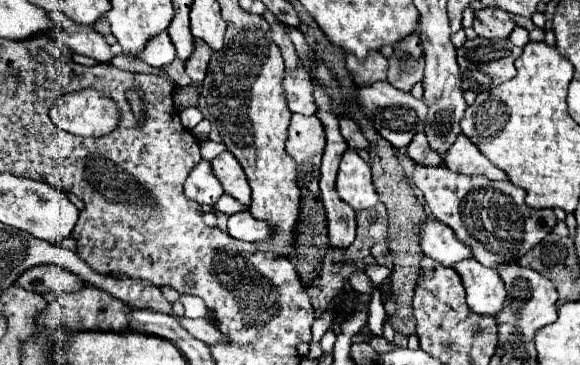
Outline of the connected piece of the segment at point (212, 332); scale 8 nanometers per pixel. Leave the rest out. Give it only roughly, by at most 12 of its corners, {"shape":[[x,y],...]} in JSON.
{"shape":[[176,317],[184,329],[206,345],[216,345],[224,335],[206,319]]}

